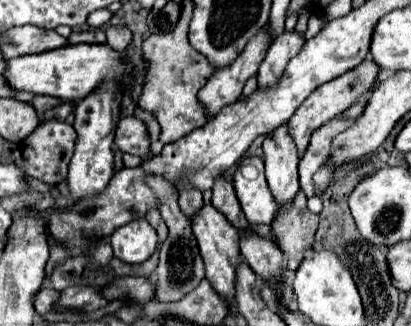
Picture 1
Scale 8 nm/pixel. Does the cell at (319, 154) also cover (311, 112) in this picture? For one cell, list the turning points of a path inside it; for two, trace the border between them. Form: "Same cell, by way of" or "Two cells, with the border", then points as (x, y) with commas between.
Two cells, with the border (300, 157), (303, 157), (303, 154), (307, 151), (311, 134), (317, 128), (323, 127), (323, 124), (334, 120), (336, 117), (340, 117)

